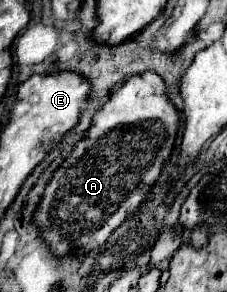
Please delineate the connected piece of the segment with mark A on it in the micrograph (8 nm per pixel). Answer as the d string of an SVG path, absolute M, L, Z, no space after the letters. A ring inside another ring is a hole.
M156 72L136 74L136 76L128 78L128 80L124 82L124 86L120 86L116 92L112 92L108 104L96 112L94 120L92 120L92 126L90 126L88 132L86 132L86 138L82 138L82 140L76 144L76 148L72 150L72 154L70 154L70 156L60 164L60 168L54 172L54 178L52 178L50 184L46 186L46 190L44 190L44 194L42 194L42 202L40 202L40 206L38 206L36 214L34 214L34 222L36 222L42 238L50 244L50 248L52 248L52 252L54 252L56 256L84 254L84 252L90 252L90 250L98 248L98 246L104 244L106 238L118 228L118 224L128 216L128 212L130 212L132 208L138 208L138 206L142 206L142 204L146 202L146 198L148 198L154 182L156 182L156 180L160 178L160 174L162 174L164 164L170 160L170 154L172 154L172 148L174 148L174 140L176 140L176 132L178 132L178 122L180 122L178 110L174 108L174 104L170 102L168 94L164 92L164 80L162 80Z

